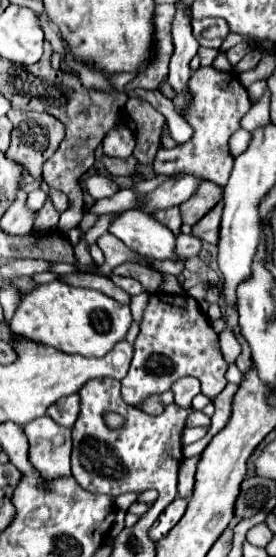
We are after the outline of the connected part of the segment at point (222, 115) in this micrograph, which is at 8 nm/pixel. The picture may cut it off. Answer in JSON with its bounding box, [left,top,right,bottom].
[154,67,252,187]

